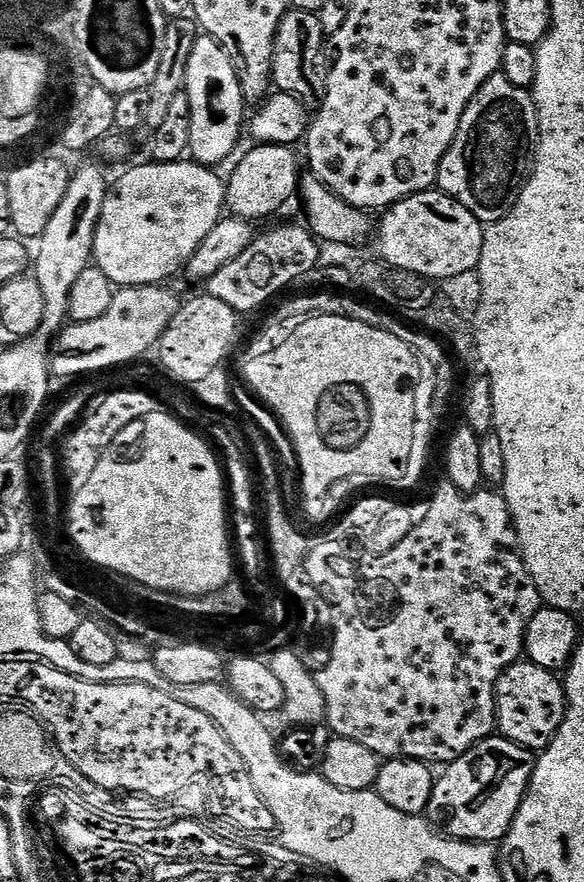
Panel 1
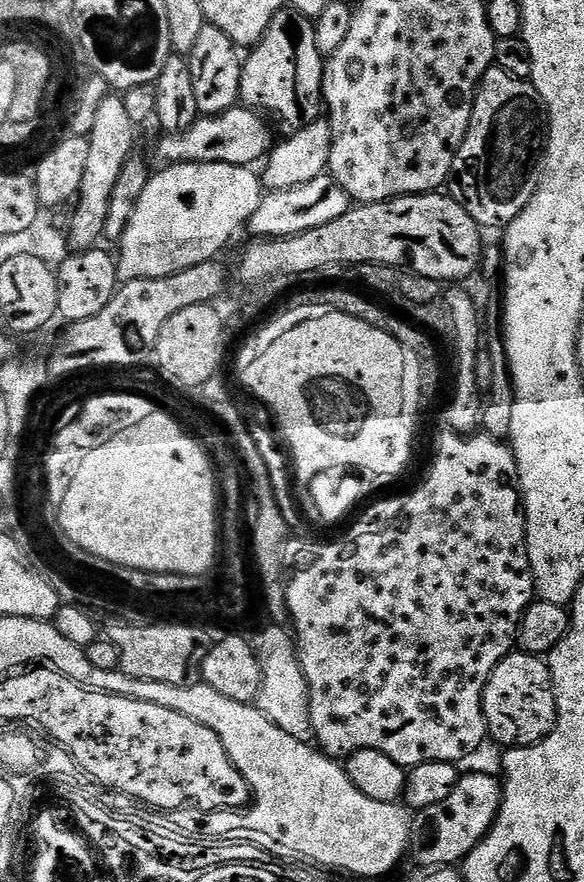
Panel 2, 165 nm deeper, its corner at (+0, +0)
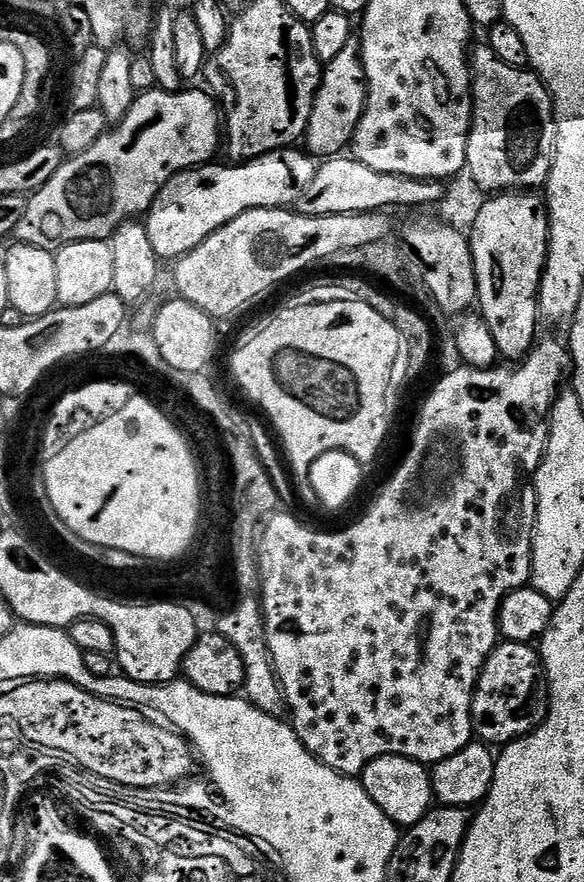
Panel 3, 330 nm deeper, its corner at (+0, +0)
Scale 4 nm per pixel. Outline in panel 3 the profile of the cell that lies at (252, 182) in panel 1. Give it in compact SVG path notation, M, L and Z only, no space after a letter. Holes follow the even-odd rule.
M353 39L346 42L346 50L340 51L334 62L323 65L320 88L316 91L314 106L310 110L307 151L316 158L341 155L351 145L367 97L368 85L364 83L364 67L360 65L360 45Z

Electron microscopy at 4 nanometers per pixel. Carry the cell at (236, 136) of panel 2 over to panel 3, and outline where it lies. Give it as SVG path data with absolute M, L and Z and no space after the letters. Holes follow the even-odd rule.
M158 87L152 88L149 92L141 92L137 95L135 102L130 106L130 110L126 110L126 114L120 120L119 124L109 127L105 131L102 138L98 138L98 142L94 142L94 146L90 146L84 152L77 152L69 155L67 159L61 163L60 169L55 172L37 192L31 193L27 197L28 205L22 208L20 217L20 226L18 236L23 243L32 244L34 247L51 248L53 250L66 246L70 242L78 242L79 240L108 240L112 232L118 226L122 226L122 222L133 218L140 218L147 213L148 209L156 200L165 186L176 177L179 172L187 172L189 168L199 168L211 161L216 151L222 148L222 116L218 111L218 105L207 91L199 92L198 89L192 88L181 90L179 92L164 92Z

